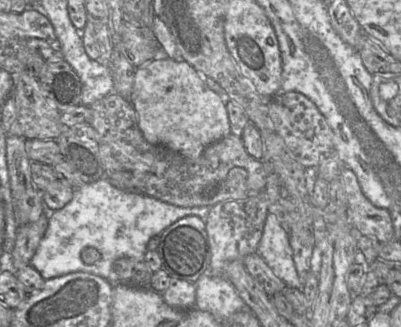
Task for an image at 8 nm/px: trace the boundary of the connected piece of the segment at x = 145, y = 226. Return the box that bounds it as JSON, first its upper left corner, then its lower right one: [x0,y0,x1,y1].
[31,178,211,284]

